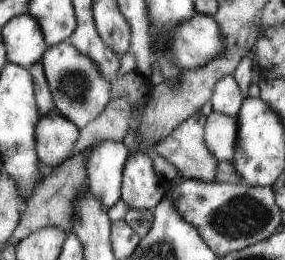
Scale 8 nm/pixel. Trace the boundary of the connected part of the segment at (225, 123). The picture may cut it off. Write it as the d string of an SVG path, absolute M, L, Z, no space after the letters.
M213 111L207 116L206 144L219 161L232 162L239 140L239 120Z

